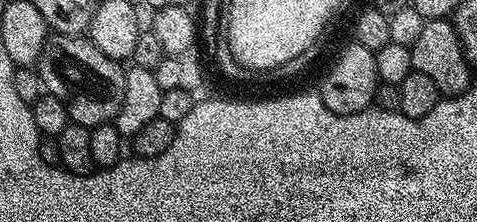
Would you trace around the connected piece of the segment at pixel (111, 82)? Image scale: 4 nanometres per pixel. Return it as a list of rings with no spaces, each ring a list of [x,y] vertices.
[[[52,34],[45,41],[41,49],[41,57],[37,70],[42,83],[42,90],[46,94],[57,97],[65,105],[70,122],[80,123],[88,129],[100,127],[102,123],[110,123],[115,114],[121,109],[121,101],[125,101],[125,77],[127,76],[124,64],[113,57],[105,57],[97,45],[93,45],[90,38],[83,35],[56,35]]]

